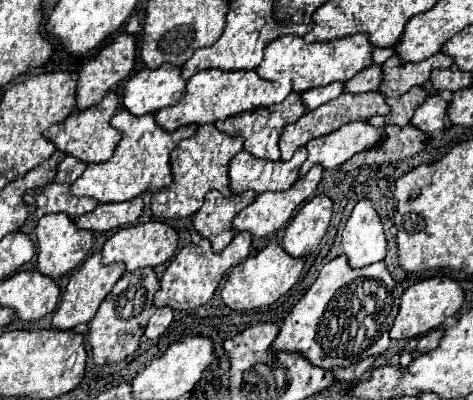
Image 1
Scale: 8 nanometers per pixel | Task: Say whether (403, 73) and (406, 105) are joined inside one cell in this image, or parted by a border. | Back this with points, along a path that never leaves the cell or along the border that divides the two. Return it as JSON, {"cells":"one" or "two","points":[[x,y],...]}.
{"cells":"two","points":[[386,98],[401,97],[402,95],[404,95],[404,93],[407,93],[412,87],[422,86]]}

